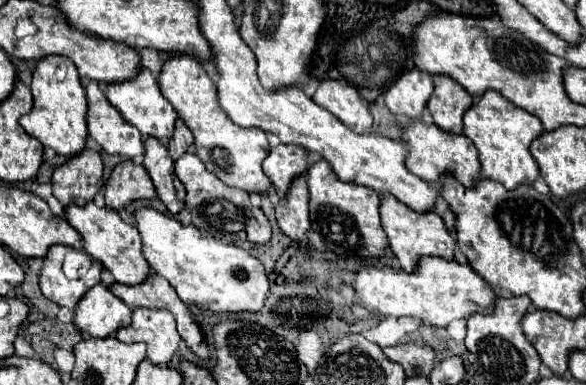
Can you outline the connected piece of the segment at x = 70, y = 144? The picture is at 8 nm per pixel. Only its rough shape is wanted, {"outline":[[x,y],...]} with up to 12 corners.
{"outline":[[43,57],[21,127],[59,155],[87,139],[87,101],[69,57]]}

